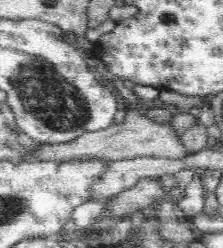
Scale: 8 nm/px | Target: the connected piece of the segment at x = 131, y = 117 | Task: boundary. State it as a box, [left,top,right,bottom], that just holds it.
[26,109,186,162]

